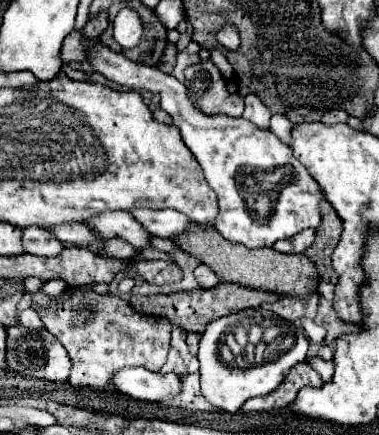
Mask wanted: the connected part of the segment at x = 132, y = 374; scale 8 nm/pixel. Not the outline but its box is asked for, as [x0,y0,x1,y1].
[113,367,181,403]

